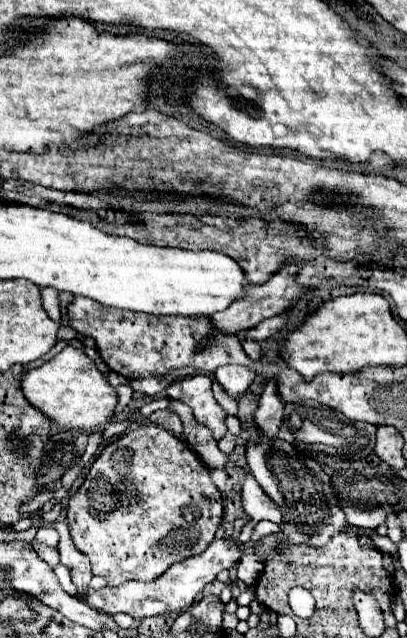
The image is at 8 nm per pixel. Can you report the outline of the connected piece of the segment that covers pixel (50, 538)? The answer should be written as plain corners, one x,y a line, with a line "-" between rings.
41,527
39,531
37,531
37,537
35,537
35,541
41,541
41,543
47,543
47,545
51,545
51,547
57,547
57,541
59,541
59,533
55,531
55,527

